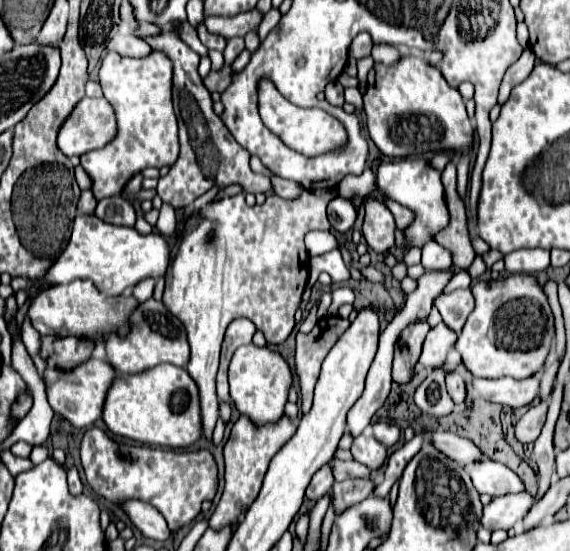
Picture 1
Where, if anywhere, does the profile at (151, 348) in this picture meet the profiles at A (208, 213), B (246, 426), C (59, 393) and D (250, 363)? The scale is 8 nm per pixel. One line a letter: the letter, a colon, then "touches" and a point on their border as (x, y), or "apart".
A: touches (185, 329)
B: apart
C: touches (108, 359)
D: apart

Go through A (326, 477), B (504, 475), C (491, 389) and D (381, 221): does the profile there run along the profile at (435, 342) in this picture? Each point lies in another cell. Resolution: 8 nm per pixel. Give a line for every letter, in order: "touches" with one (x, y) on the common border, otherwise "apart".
A: apart
B: apart
C: apart
D: apart

